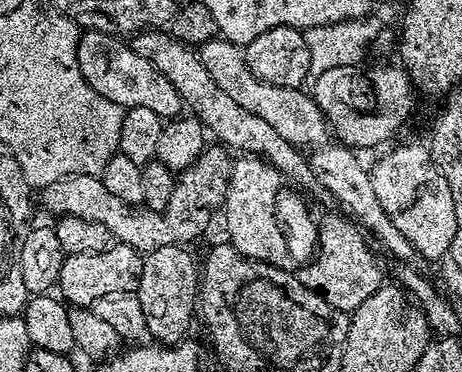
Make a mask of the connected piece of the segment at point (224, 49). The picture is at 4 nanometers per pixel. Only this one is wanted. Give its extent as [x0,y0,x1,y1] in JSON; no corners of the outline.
[198,41,329,147]

